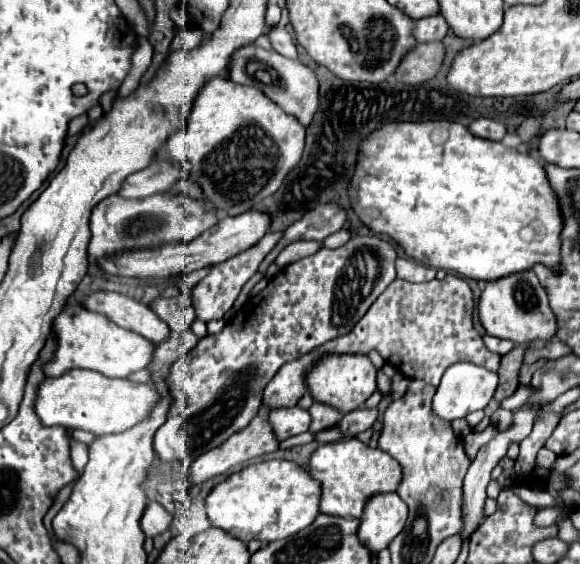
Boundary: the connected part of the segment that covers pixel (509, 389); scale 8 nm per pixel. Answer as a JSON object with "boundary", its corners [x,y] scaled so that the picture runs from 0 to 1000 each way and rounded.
{"boundary":[[[917,606],[914,613],[890,613],[886,621],[879,621],[876,628],[866,631],[866,645],[859,652],[859,667],[862,667],[862,677],[859,677],[859,691],[852,699],[852,706],[862,713],[866,706],[879,702],[890,688],[893,688],[893,660],[897,660],[897,649],[900,649],[900,638],[903,638],[903,628],[910,621],[934,621],[941,617],[948,606]]]}

